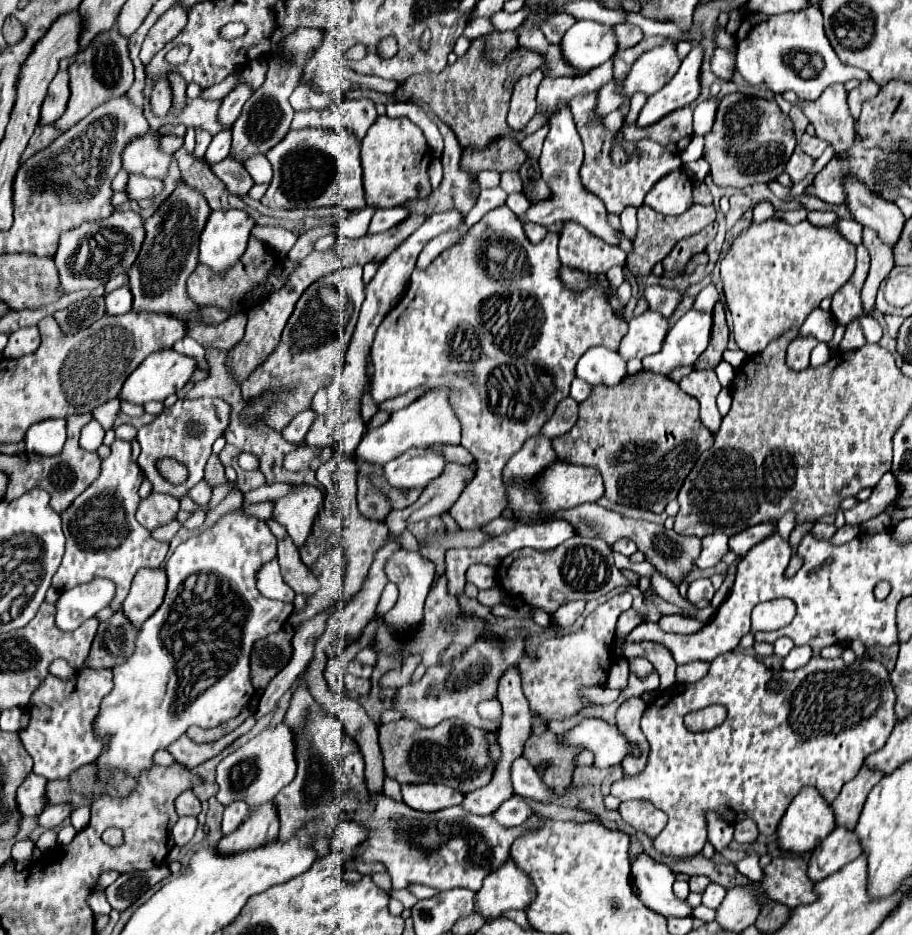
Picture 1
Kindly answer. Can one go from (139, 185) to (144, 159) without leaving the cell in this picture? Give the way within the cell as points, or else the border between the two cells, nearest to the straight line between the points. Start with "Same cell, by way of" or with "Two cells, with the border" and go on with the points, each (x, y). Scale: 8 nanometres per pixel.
Two cells, with the border (129, 174), (144, 175), (144, 177), (151, 177), (163, 180)

